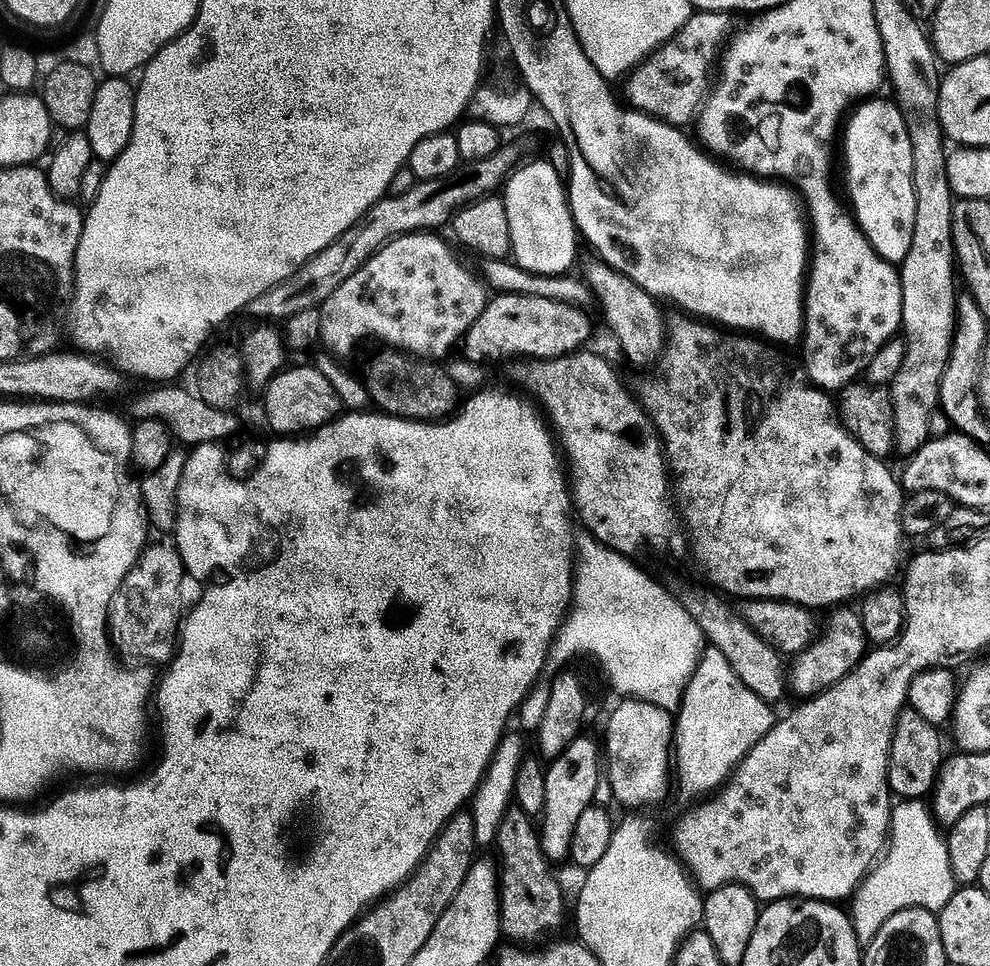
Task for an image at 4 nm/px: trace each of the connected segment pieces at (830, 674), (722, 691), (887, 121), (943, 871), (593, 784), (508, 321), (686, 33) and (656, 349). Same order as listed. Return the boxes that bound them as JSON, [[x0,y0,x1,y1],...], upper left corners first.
[[790,607,869,698],[674,647,773,796],[842,99,914,266],[850,800,958,946],[538,734,602,861],[462,293,592,364],[627,12,734,125],[584,263,667,368]]

